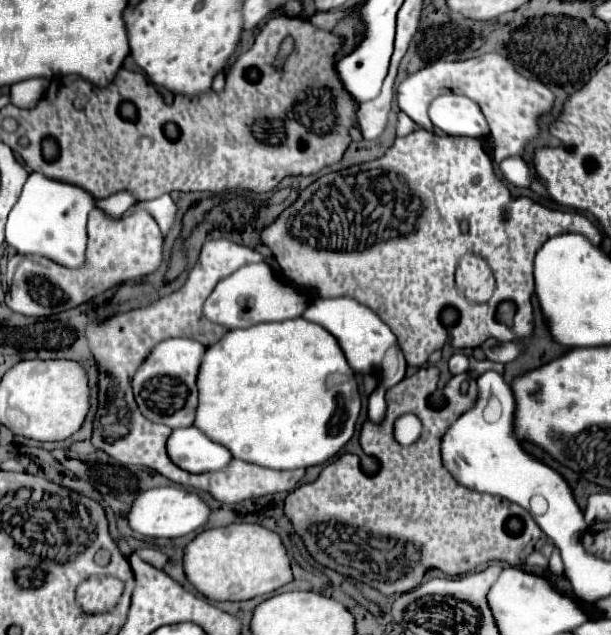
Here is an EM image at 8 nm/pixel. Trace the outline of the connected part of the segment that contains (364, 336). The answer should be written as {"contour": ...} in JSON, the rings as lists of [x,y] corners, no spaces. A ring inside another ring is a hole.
{"contour":[[[317,298],[317,300],[307,304],[303,318],[309,322],[315,322],[315,324],[321,324],[327,332],[331,332],[339,340],[339,344],[341,344],[341,348],[343,348],[343,352],[345,352],[345,356],[355,372],[379,376],[379,388],[375,388],[369,396],[369,420],[373,420],[373,422],[383,420],[383,416],[385,416],[385,392],[383,392],[383,388],[389,390],[391,386],[401,382],[407,369],[404,355],[399,354],[399,370],[391,378],[383,376],[383,368],[381,368],[383,354],[390,347],[397,345],[397,338],[391,329],[384,322],[381,322],[381,318],[371,308],[359,304],[353,298],[325,298],[325,300]],[[347,338],[351,338],[351,344],[345,342]]]}

